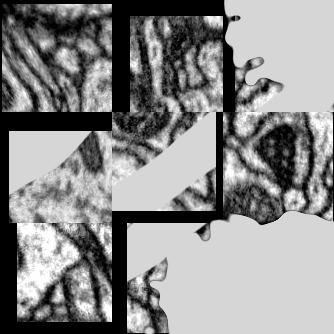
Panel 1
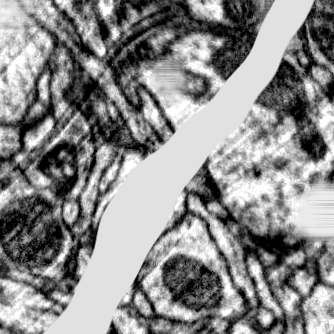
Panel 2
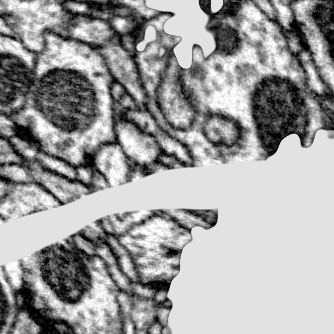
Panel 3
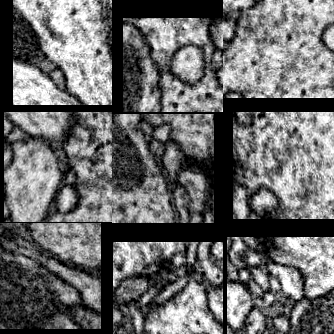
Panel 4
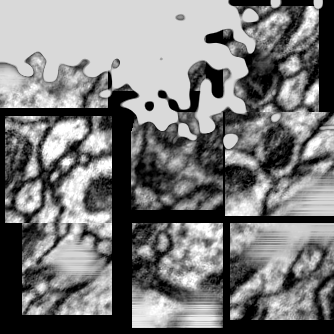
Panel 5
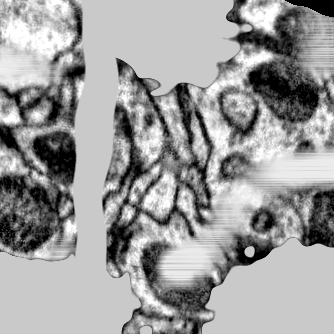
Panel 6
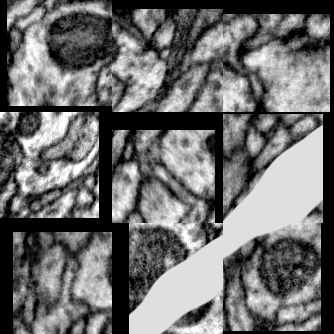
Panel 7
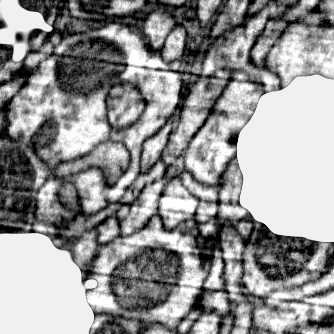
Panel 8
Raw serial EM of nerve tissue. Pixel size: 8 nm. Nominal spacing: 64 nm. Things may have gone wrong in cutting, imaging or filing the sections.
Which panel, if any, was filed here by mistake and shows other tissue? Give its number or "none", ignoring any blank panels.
4

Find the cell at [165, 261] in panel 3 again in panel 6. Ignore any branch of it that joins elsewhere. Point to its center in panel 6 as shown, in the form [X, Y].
[127, 93]

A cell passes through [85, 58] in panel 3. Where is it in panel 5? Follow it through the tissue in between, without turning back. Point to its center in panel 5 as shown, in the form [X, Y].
[107, 209]

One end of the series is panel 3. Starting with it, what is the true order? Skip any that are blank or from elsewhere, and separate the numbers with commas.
3, 7, 8, 6, 2, 1, 5

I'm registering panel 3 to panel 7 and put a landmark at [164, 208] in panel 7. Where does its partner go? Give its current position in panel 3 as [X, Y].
[115, 167]

